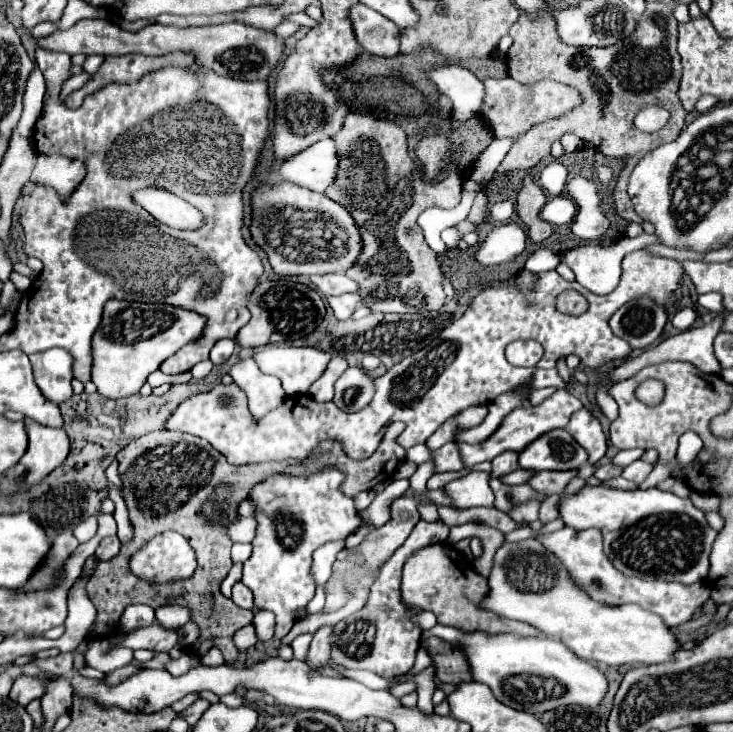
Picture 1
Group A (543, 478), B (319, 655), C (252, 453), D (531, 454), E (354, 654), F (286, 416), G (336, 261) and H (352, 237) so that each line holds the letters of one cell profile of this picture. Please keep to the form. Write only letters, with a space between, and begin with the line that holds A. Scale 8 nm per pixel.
A
B
C F
D
E
G H

